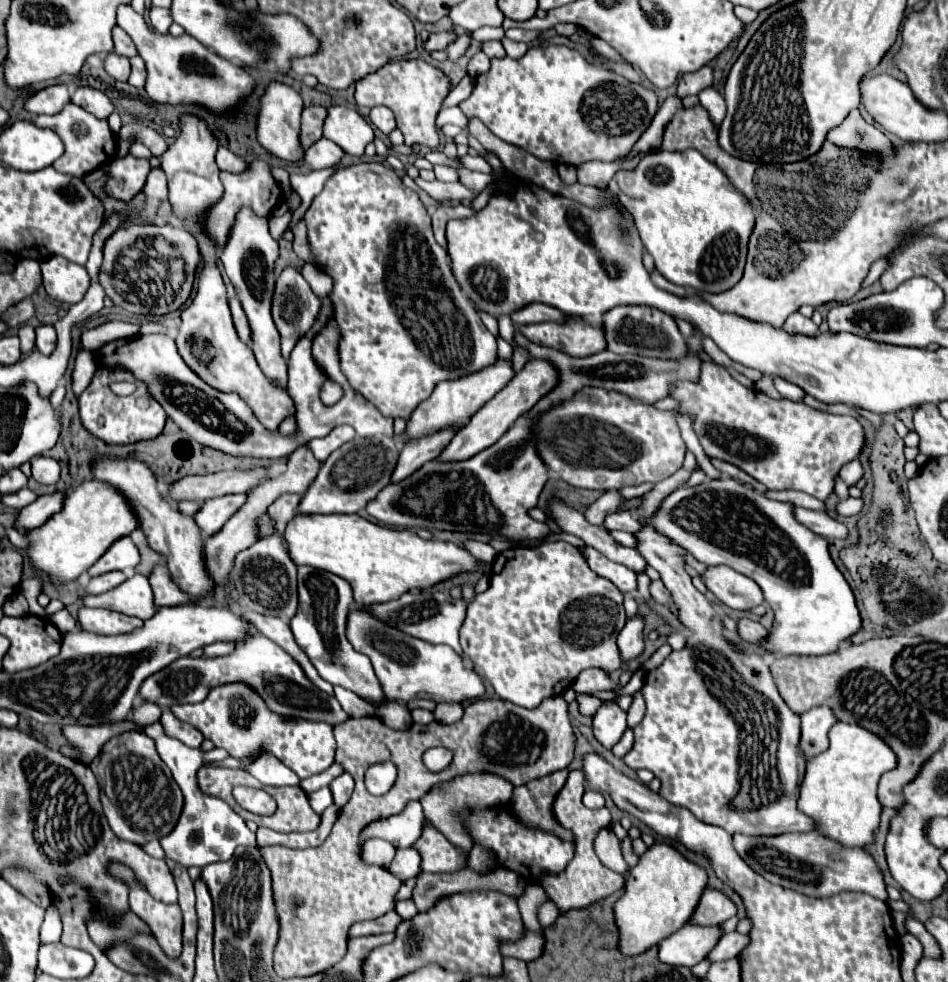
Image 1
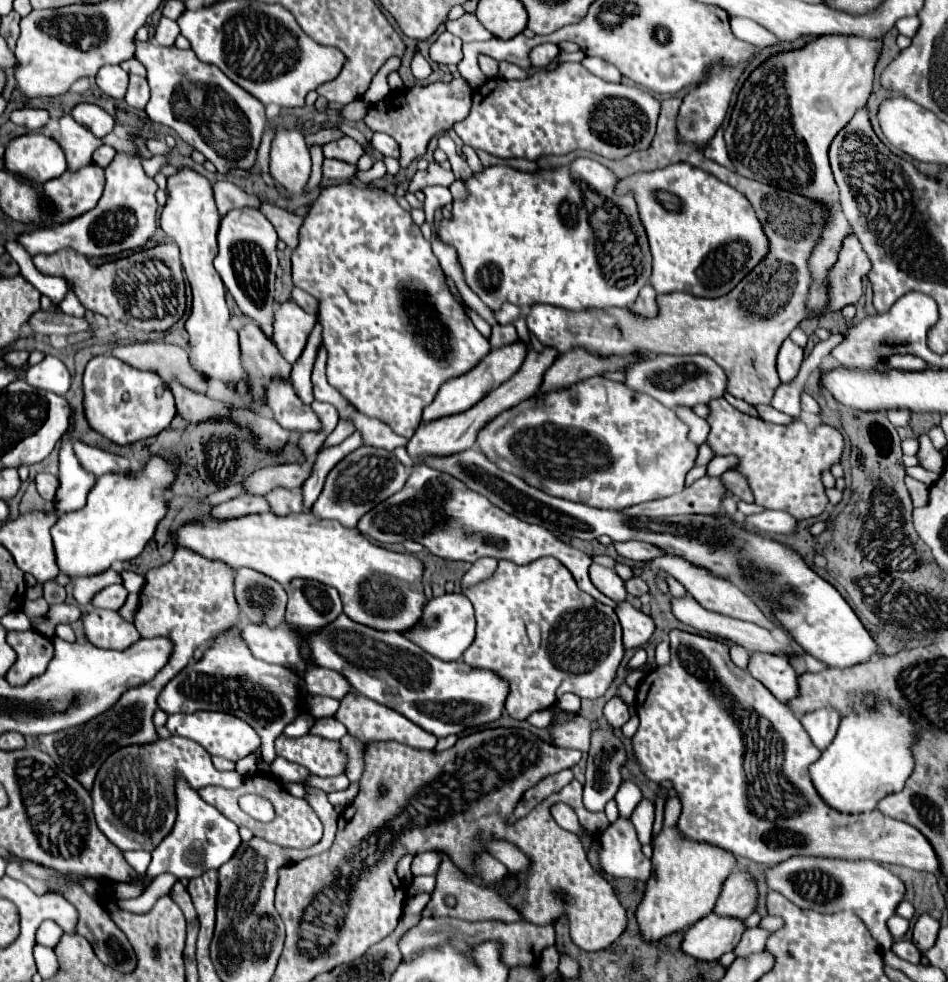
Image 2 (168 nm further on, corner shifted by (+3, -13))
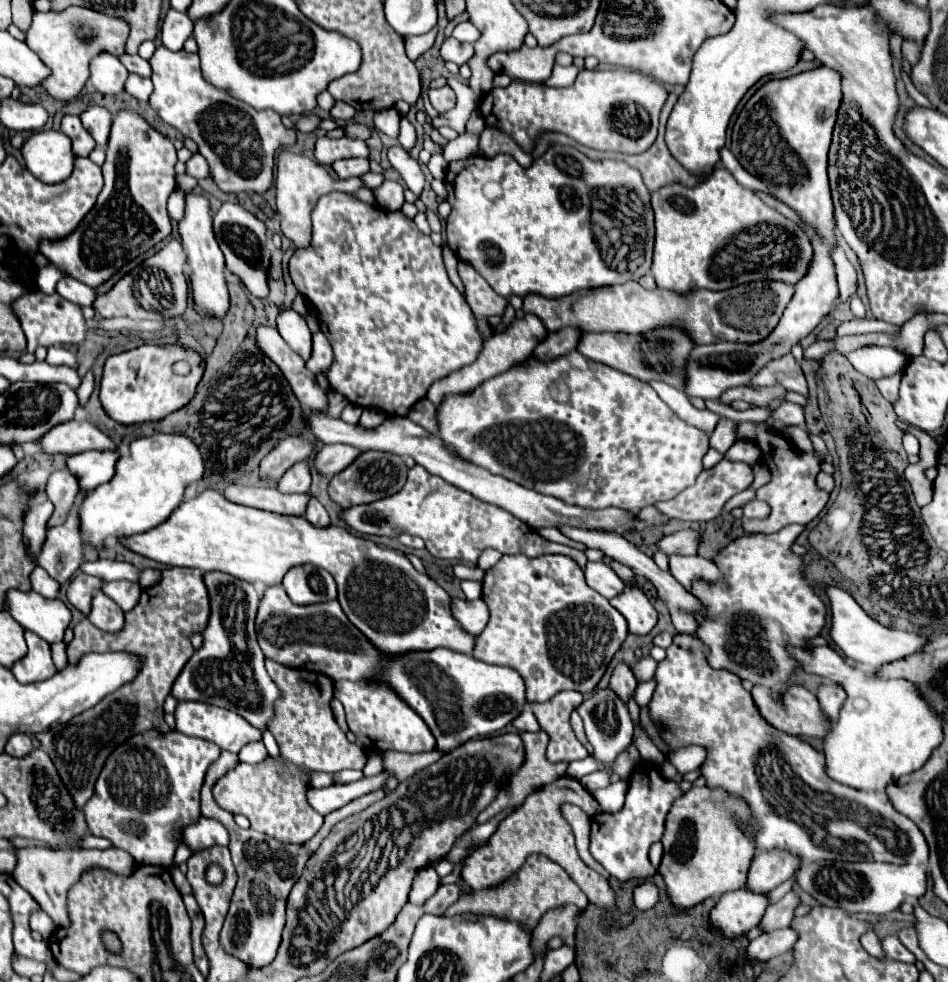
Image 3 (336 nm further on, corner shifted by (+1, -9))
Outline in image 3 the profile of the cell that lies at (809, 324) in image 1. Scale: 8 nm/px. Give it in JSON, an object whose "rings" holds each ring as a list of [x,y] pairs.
{"rings":[[[792,353],[790,355],[782,355],[780,359],[774,359],[772,363],[766,363],[750,383],[752,385],[760,385],[760,387],[774,385],[772,383],[772,375],[776,377],[776,381],[780,385],[786,387],[786,391],[798,391],[802,395],[808,393],[804,373],[802,373],[798,361],[792,357]]]}

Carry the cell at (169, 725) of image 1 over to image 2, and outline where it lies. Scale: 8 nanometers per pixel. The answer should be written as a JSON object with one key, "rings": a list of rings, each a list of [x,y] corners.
{"rings":[[[170,735],[168,739],[158,739],[148,745],[128,745],[118,749],[114,755],[110,755],[94,781],[94,787],[90,791],[92,795],[92,807],[94,817],[98,823],[98,829],[120,849],[120,851],[154,851],[158,843],[172,831],[176,821],[176,777],[186,779],[186,783],[198,791],[206,785],[222,785],[222,787],[238,787],[242,783],[242,775],[236,771],[222,773],[212,765],[212,755],[192,739],[184,739],[178,735]]]}

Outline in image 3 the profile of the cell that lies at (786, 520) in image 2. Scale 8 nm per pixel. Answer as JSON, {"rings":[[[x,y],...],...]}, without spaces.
{"rings":[[[754,499],[752,503],[744,505],[744,517],[748,517],[748,519],[764,519],[768,515],[770,515],[770,507],[764,501]]]}

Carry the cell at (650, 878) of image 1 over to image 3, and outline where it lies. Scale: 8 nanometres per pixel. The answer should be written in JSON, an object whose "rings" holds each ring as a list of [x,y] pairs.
{"rings":[[[692,787],[672,803],[662,835],[664,857],[658,873],[664,877],[668,897],[676,909],[696,907],[708,897],[720,897],[744,887],[746,871],[756,849],[740,831],[732,815],[748,819],[750,811],[740,799],[734,799],[720,789],[710,791],[708,787]]]}

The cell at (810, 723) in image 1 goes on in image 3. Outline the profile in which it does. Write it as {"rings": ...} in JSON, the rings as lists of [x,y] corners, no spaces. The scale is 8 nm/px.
{"rings":[[[824,685],[820,687],[818,695],[820,699],[820,707],[824,707],[824,713],[828,713],[828,719],[832,719],[832,723],[838,719],[838,711],[846,699],[844,691],[838,689],[838,685]]]}

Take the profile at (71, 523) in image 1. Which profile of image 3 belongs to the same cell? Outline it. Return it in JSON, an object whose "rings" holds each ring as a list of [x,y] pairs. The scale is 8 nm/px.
{"rings":[[[154,433],[152,437],[142,437],[132,441],[130,445],[130,457],[120,457],[116,463],[114,477],[90,491],[84,501],[80,503],[80,531],[86,535],[86,541],[94,549],[104,549],[106,539],[124,539],[136,533],[144,533],[170,517],[170,513],[182,503],[182,495],[188,483],[198,481],[204,473],[204,461],[198,451],[198,447],[184,435],[164,435]]]}

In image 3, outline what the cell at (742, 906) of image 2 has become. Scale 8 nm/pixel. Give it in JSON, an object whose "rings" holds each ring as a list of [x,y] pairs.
{"rings":[[[756,851],[746,875],[746,889],[752,893],[768,893],[790,879],[798,869],[798,857],[784,851]]]}

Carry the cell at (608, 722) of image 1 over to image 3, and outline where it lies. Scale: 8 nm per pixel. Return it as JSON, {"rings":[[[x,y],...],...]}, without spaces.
{"rings":[[[624,663],[616,665],[616,669],[614,669],[612,677],[610,677],[610,687],[612,687],[612,691],[616,691],[616,695],[620,695],[620,701],[628,703],[630,697],[634,695],[636,685],[638,685],[638,681],[634,679],[630,667],[624,665]]]}

